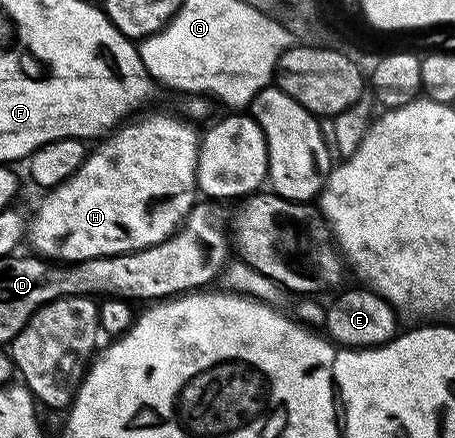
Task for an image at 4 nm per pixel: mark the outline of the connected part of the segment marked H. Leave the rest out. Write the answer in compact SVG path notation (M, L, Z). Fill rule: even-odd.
M143 114L125 121L119 129L109 133L99 143L101 146L93 154L91 151L65 182L51 187L45 193L48 195L37 208L36 215L31 215L26 233L27 244L36 249L33 251L39 257L60 264L71 264L102 256L129 254L132 250L158 244L180 229L198 201L196 165L200 155L201 135L198 130L196 134L192 127L195 125L183 117Z

